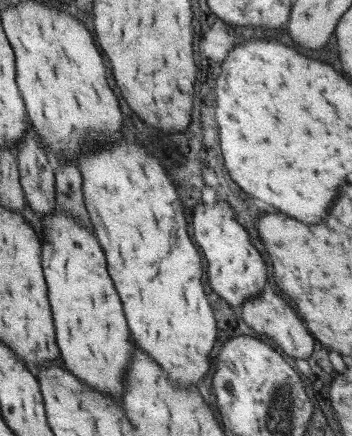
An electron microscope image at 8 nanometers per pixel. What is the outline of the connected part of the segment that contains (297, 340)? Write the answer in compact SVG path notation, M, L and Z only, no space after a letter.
M267 285L263 295L258 295L253 299L250 297L245 303L245 307L241 307L241 317L243 321L253 328L253 331L259 333L259 335L267 335L269 339L275 341L276 346L287 353L289 357L295 357L295 359L307 359L311 353L313 353L313 345L315 345L315 339L309 335L307 327L303 325L303 321L297 317L297 313L287 307L285 299L275 291L273 285Z

